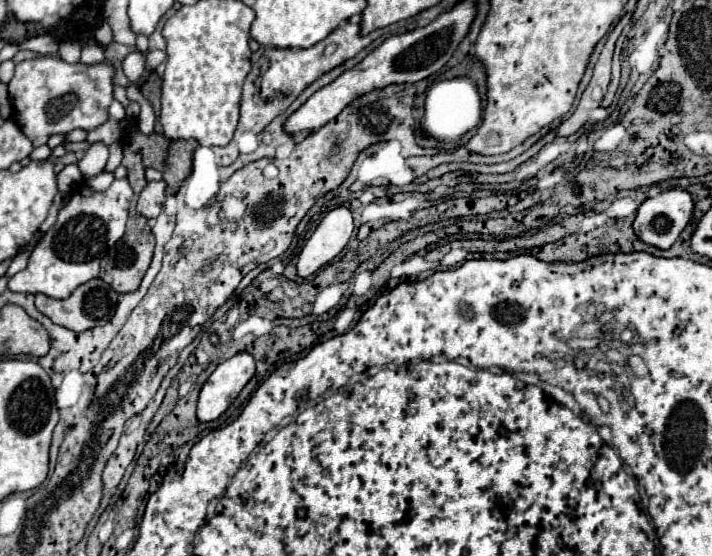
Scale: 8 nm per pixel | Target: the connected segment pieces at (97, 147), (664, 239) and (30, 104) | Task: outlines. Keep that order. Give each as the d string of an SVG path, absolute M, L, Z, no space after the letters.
M101 142L93 144L85 152L85 158L79 162L79 170L81 170L83 178L89 180L89 178L95 178L97 174L101 174L107 164L107 156L109 156L109 148L105 144L101 144Z
M681 188L661 192L655 198L647 198L637 210L637 218L633 222L635 234L639 236L639 240L643 240L647 244L653 244L657 248L663 248L663 250L671 248L673 242L679 238L679 234L689 224L689 220L693 216L693 206L695 206L693 196L687 190L681 190Z
M55 56L25 60L15 66L15 74L9 82L9 100L13 106L13 120L19 124L19 128L35 146L41 146L55 134L67 134L75 128L93 130L109 118L107 108L113 100L113 68L107 64L97 64L97 66L83 66L81 62L67 64Z

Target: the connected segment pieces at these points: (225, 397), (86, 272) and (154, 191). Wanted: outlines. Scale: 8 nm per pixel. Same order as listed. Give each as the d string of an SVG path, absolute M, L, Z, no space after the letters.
M239 352L233 358L221 362L209 380L201 386L197 418L201 422L217 420L231 402L239 396L243 386L255 374L255 360L247 352Z
M127 178L115 180L105 192L95 192L87 184L75 188L67 204L59 210L55 224L31 252L27 268L9 278L9 290L29 294L41 292L49 298L63 300L69 298L77 286L97 278L103 254L125 234L131 196L133 190Z
M163 180L159 182L149 182L139 200L137 200L137 212L143 214L145 218L157 218L161 214L161 208L163 208L163 200L165 200L165 186Z

